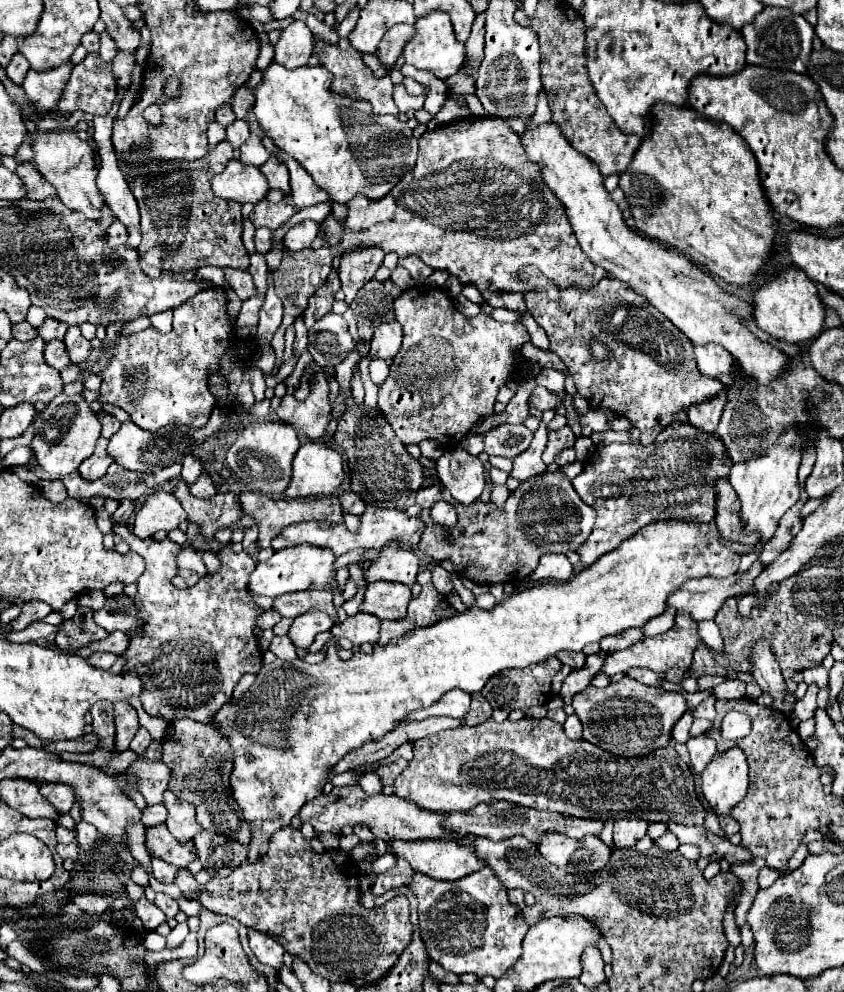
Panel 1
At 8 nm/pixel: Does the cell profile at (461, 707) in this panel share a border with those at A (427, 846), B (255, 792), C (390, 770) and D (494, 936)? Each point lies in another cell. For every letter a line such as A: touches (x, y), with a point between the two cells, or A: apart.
A: apart
B: touches (438, 700)
C: apart
D: apart

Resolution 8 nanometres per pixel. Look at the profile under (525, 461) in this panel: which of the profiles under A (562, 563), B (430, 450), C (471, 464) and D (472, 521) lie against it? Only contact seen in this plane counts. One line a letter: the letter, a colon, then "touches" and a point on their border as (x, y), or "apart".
A: apart
B: apart
C: apart
D: touches (533, 475)

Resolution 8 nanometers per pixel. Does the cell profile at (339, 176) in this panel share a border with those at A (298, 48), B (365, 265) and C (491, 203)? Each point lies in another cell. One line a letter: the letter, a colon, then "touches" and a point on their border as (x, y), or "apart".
A: touches (286, 66)
B: apart
C: touches (379, 197)

